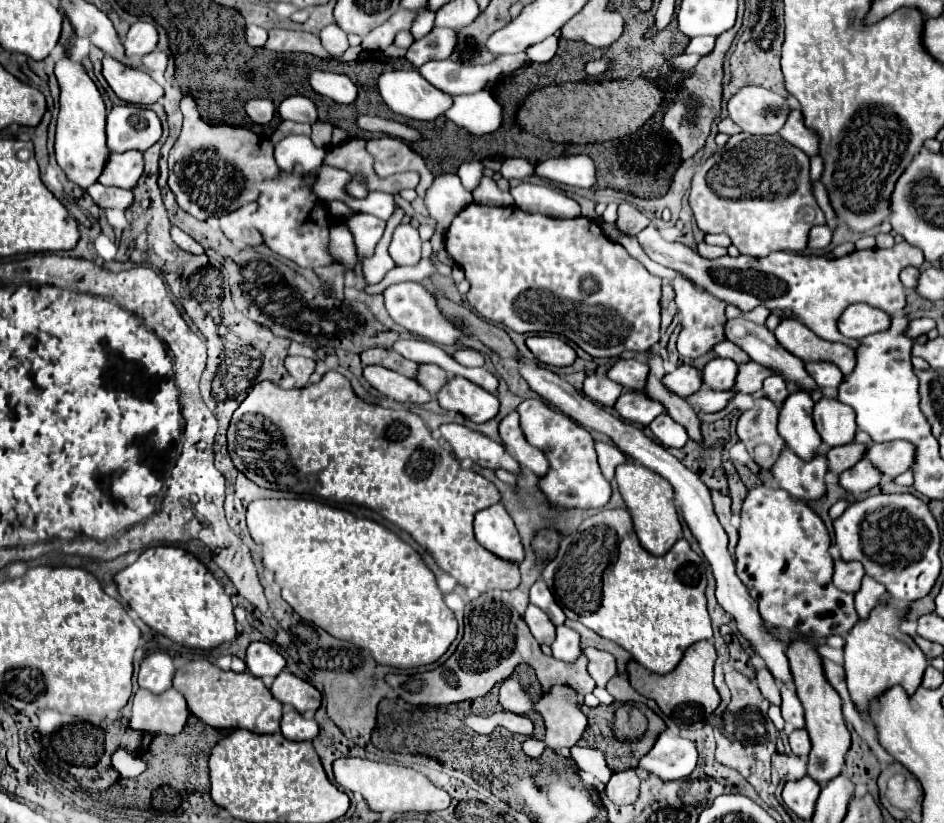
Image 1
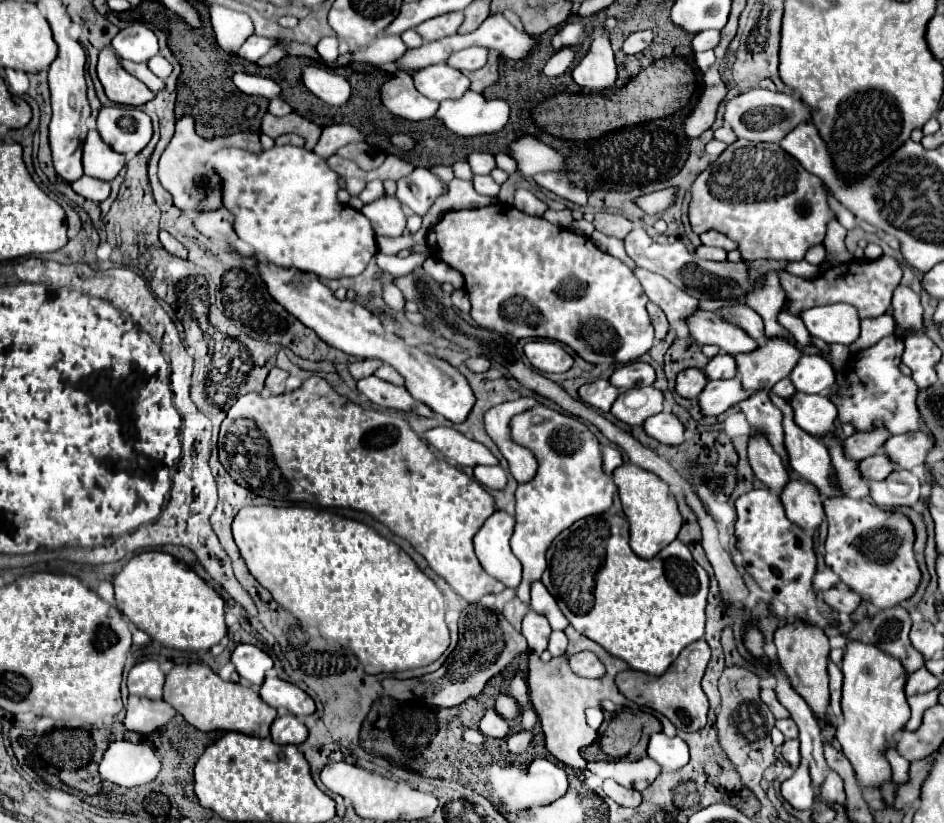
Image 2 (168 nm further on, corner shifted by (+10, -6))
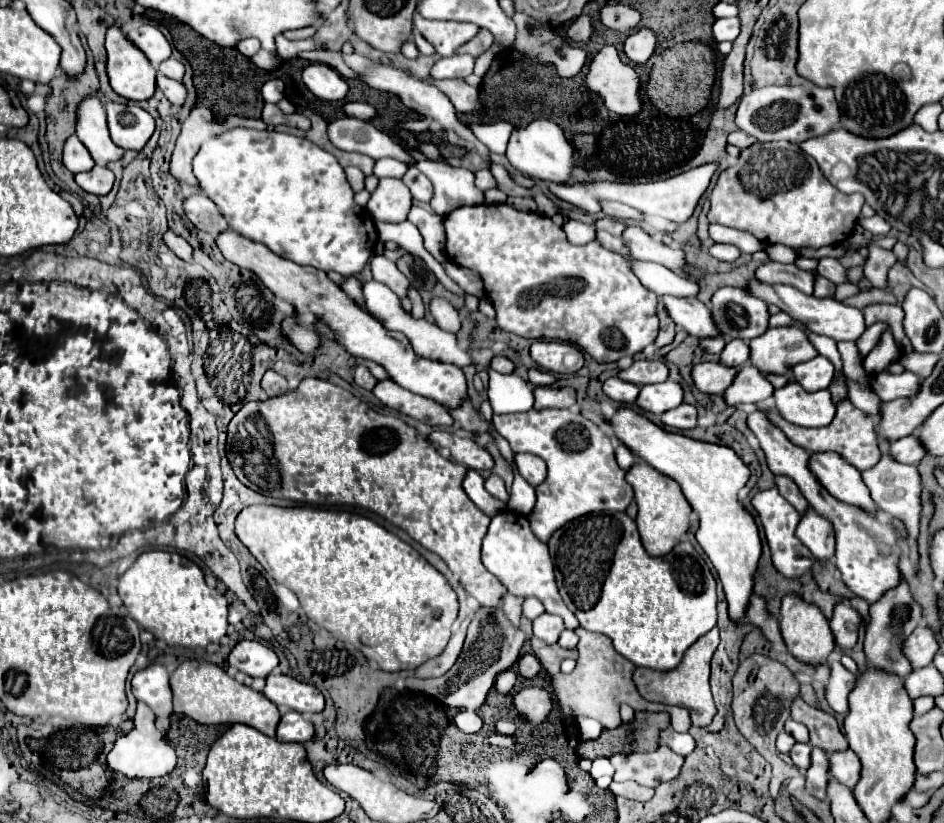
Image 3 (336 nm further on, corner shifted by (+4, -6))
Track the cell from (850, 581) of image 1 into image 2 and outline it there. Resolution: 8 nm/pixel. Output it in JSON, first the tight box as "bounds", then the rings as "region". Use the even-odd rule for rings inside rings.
{"bounds":[822,584,862,616],"region":[[[840,584],[824,590],[824,592],[822,592],[822,598],[824,598],[824,602],[826,602],[828,606],[832,606],[838,614],[846,614],[846,616],[852,614],[852,612],[858,608],[860,600],[862,600],[858,594],[846,590],[846,588],[840,586]]]}

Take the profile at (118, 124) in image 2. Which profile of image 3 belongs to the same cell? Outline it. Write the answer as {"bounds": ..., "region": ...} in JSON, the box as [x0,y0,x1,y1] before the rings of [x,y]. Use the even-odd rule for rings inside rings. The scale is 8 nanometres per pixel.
{"bounds":[106,102,154,150],"region":[[[108,102],[106,112],[114,144],[124,150],[142,150],[154,132],[154,118],[134,102]]]}

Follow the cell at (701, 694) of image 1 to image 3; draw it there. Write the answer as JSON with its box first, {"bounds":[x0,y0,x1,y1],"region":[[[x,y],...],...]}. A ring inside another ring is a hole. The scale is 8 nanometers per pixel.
{"bounds":[634,628,718,726],"region":[[[718,628],[710,630],[708,634],[704,634],[688,652],[686,658],[682,658],[682,662],[672,670],[672,672],[658,672],[658,670],[650,670],[650,668],[636,668],[634,672],[634,682],[638,692],[642,694],[642,698],[650,700],[650,702],[662,702],[662,704],[676,704],[682,706],[690,712],[692,724],[694,726],[708,726],[716,714],[716,706],[712,700],[712,692],[710,692],[710,684],[708,684],[708,676],[710,676],[710,660],[712,654],[718,646]]]}

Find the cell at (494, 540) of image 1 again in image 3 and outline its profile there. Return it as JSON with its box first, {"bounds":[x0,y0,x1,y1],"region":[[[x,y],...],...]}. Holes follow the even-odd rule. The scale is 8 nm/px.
{"bounds":[482,510,578,630],"region":[[[502,510],[500,514],[496,514],[492,518],[488,532],[484,536],[484,544],[482,544],[482,562],[484,562],[486,570],[492,572],[509,593],[515,596],[536,596],[544,604],[546,612],[558,614],[564,618],[566,628],[570,628],[570,630],[578,628],[576,616],[568,610],[568,606],[564,604],[558,586],[556,586],[554,566],[552,566],[552,558],[548,554],[548,546],[534,536],[530,522],[524,514],[518,514],[512,510]]]}

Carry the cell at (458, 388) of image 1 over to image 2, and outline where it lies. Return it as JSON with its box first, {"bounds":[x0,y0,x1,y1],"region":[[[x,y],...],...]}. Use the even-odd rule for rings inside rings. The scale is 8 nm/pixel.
{"bounds":[258,262,476,422],"region":[[[258,262],[258,270],[276,302],[280,302],[290,314],[300,318],[300,322],[304,322],[308,328],[312,328],[326,344],[352,356],[380,358],[384,364],[390,364],[400,374],[404,374],[406,390],[418,402],[430,406],[450,422],[464,422],[468,418],[476,404],[476,396],[468,380],[448,362],[428,356],[416,346],[406,346],[398,336],[386,332],[380,320],[376,320],[376,316],[372,316],[366,308],[350,300],[336,300],[314,274],[304,274],[300,270],[280,270],[262,262]]]}

